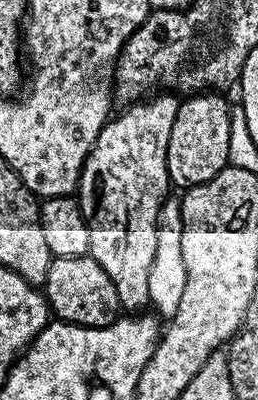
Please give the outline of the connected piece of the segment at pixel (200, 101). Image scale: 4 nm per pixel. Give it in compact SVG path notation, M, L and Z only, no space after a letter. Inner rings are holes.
M198 92L179 105L166 153L168 176L175 187L204 184L229 163L231 107L222 98L225 97L218 92Z

